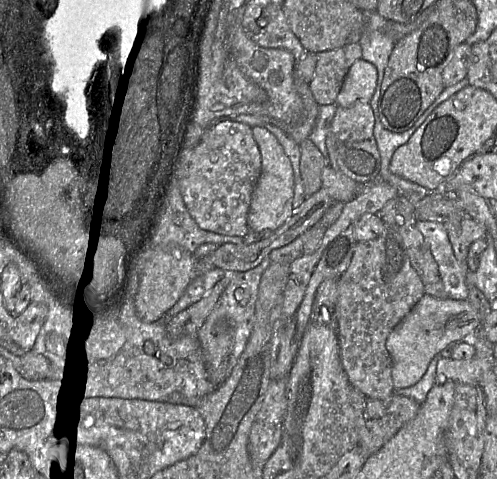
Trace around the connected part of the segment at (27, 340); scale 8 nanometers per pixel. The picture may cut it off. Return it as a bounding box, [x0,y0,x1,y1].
[12,302,47,350]

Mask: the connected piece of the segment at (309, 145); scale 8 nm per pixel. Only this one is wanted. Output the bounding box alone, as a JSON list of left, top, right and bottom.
[300,137,326,198]

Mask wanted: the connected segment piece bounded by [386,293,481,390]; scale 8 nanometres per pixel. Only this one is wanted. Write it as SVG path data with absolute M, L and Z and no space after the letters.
M425 293L386 340L386 349L392 359L394 389L415 385L437 354L450 344L471 338L480 325L480 316L468 299L438 299Z

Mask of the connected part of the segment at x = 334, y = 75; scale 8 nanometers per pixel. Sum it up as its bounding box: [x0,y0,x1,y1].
[310,43,361,106]

